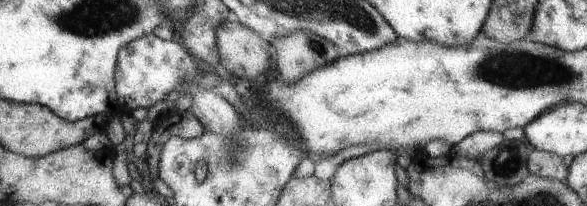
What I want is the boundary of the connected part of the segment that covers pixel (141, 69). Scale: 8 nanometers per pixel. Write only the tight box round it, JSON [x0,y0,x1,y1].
[114,33,202,114]

